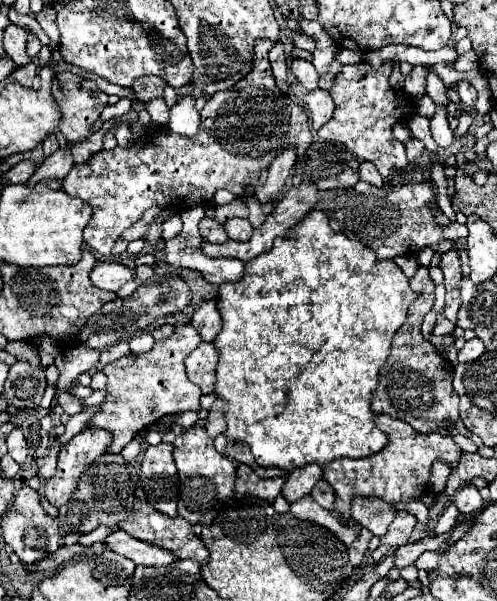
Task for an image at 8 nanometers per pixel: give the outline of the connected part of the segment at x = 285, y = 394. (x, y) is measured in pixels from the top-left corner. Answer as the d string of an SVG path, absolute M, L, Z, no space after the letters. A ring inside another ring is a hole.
M314 209L312 213L308 213L308 217L304 217L304 221L300 221L300 225L288 233L288 237L280 237L274 241L272 251L246 263L246 273L240 281L222 285L218 291L216 299L218 299L218 309L222 313L224 323L222 323L220 335L214 339L216 349L220 351L214 393L228 401L226 439L230 443L240 441L240 443L248 445L260 467L280 467L286 471L294 471L294 469L306 467L306 465L326 467L334 459L340 459L340 457L362 459L362 457L370 457L370 455L382 451L384 445L388 443L388 437L386 437L386 433L376 429L374 411L370 407L372 395L378 385L380 367L388 361L394 333L404 323L406 311L414 303L416 297L418 295L410 289L406 275L394 261L378 261L376 255L372 253L372 249L368 249L366 245L360 245L360 241L352 241L352 239L344 237L342 233L332 231L328 225L328 219L324 217L324 213L320 213L320 209Z

